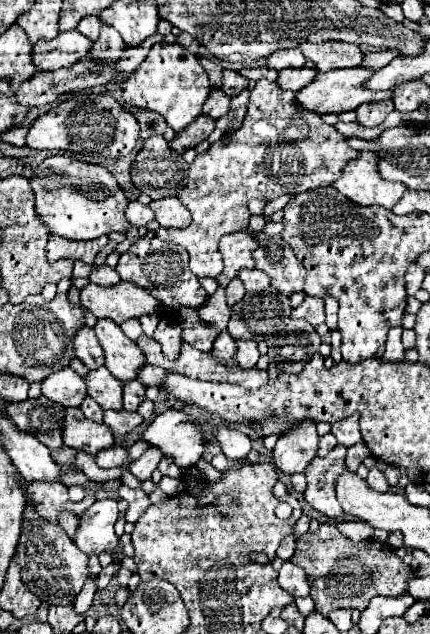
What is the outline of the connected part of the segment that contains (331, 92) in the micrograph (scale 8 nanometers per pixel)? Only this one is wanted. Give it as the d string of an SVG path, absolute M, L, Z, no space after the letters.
M353 66L349 70L329 70L329 72L319 72L317 78L305 86L303 90L297 92L297 104L307 108L307 110L315 110L319 114L327 114L327 112L345 112L345 110L355 110L361 104L367 102L379 102L385 98L391 98L395 88L389 90L365 90L365 82L369 80L369 76L373 76L373 68L365 68L365 66Z

